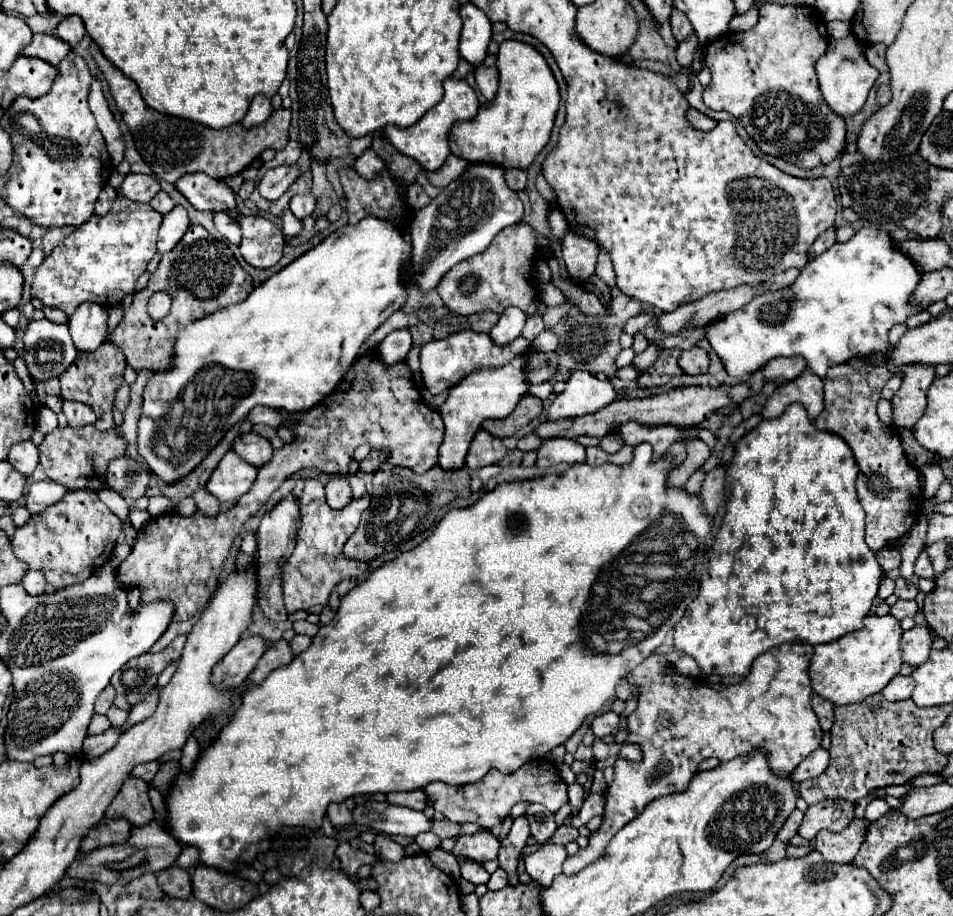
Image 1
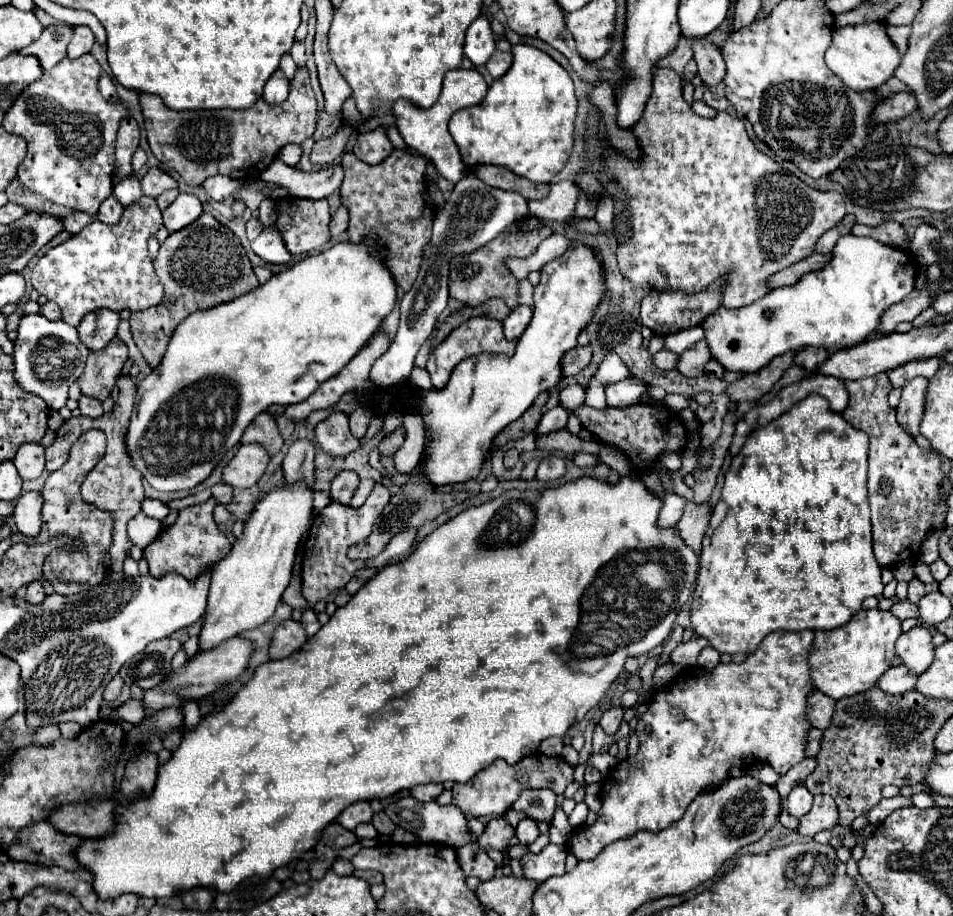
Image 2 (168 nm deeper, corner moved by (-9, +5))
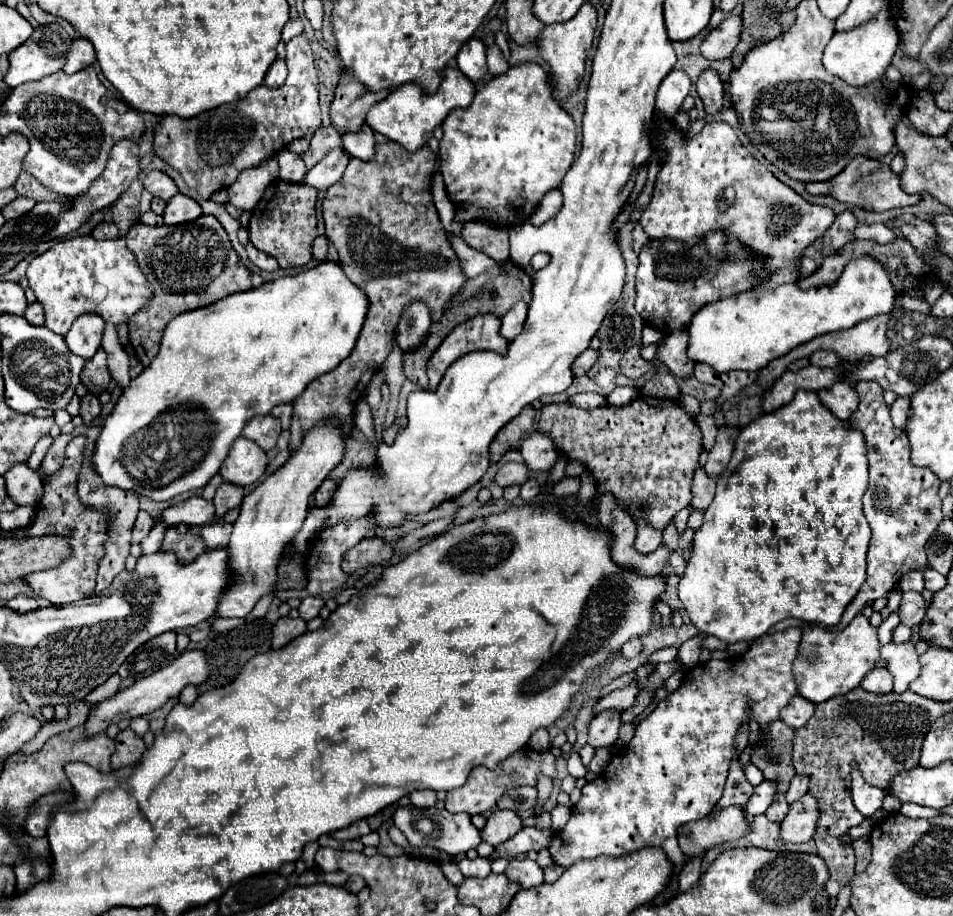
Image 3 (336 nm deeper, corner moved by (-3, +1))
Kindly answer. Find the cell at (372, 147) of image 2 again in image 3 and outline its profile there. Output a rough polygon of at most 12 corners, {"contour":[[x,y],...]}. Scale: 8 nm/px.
{"contour":[[374,130],[342,136],[344,150],[364,162],[376,156]]}

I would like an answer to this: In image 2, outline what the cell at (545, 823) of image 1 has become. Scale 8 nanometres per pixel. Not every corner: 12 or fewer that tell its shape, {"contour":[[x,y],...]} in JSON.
{"contour":[[524,790],[512,810],[534,820],[552,820],[556,794]]}

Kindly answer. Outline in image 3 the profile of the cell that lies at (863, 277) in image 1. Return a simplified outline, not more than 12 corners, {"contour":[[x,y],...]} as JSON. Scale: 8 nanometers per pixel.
{"contour":[[878,260],[700,308],[688,358],[758,372],[816,336],[892,312]]}

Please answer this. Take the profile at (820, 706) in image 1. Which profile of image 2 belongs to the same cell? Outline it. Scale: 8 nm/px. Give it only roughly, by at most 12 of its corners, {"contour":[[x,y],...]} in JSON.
{"contour":[[812,690],[808,702],[808,722],[826,730],[834,714],[834,700]]}

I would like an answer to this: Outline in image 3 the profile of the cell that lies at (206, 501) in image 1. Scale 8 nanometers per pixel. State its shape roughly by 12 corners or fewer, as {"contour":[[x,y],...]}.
{"contour":[[220,484],[214,496],[216,516],[238,508],[244,490]]}

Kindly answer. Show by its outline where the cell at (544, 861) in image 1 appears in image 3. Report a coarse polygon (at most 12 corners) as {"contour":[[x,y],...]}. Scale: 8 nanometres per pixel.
{"contour":[[510,860],[508,880],[522,888],[540,886],[544,870],[536,860]]}

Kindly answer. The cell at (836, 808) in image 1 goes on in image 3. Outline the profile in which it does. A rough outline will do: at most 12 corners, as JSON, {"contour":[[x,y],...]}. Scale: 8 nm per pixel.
{"contour":[[812,794],[790,806],[784,818],[786,842],[814,838],[818,804]]}

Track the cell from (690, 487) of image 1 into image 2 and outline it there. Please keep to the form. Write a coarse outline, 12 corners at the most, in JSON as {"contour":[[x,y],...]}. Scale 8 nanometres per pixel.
{"contour":[[656,494],[662,500],[658,526],[672,528],[684,512],[684,498]]}

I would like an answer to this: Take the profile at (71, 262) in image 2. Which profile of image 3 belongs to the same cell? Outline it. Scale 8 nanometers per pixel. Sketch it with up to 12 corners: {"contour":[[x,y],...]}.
{"contour":[[72,236],[26,278],[46,326],[122,324],[152,302],[124,236]]}

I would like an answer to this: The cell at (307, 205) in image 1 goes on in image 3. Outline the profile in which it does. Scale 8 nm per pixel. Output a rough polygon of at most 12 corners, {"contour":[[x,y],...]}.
{"contour":[[326,154],[300,184],[328,190],[344,174],[350,156]]}

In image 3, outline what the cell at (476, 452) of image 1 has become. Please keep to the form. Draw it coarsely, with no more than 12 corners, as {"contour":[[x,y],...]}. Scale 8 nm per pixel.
{"contour":[[506,462],[496,472],[496,484],[524,484],[526,466]]}

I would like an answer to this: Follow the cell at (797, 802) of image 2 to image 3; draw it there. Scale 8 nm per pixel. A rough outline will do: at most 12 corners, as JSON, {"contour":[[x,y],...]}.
{"contour":[[794,776],[786,792],[792,806],[808,792],[808,778]]}

